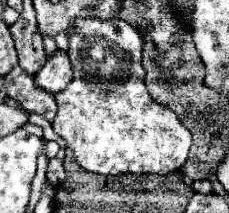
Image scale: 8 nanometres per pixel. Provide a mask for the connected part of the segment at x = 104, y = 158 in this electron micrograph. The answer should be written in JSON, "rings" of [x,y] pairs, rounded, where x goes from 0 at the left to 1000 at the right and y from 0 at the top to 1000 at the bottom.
{"rings":[[[332,89],[314,155],[297,155],[297,268],[314,286],[314,380],[262,437],[245,437],[253,540],[227,577],[236,615],[314,700],[332,765],[402,812],[524,822],[524,812],[690,812],[734,822],[786,793],[838,681],[838,634],[786,587],[751,521],[725,521],[638,427],[629,315],[620,315],[620,174],[550,99],[445,99],[445,89]]]}

